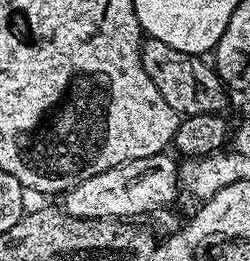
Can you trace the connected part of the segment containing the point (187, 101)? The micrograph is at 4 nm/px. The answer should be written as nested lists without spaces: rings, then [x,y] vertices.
[[[145,36],[140,47],[140,58],[146,75],[162,91],[162,99],[174,107],[174,111],[184,117],[194,115],[220,115],[228,105],[229,90],[220,82],[215,68],[211,64],[203,62],[194,53],[178,51],[178,47],[170,47],[170,43],[162,43],[162,39],[154,39]]]

